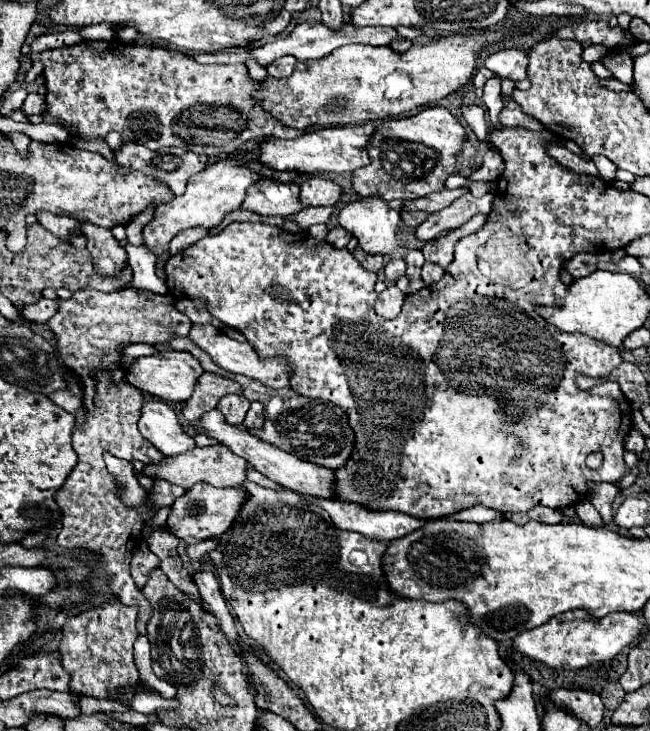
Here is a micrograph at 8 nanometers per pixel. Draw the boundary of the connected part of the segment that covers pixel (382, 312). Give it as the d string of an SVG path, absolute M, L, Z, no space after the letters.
M389 285L383 293L379 293L377 301L375 301L375 313L383 319L395 319L401 311L405 293L401 293L395 285Z

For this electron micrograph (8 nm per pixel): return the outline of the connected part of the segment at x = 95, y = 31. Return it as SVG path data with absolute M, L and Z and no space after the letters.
M101 23L101 25L91 25L91 27L81 27L81 29L79 29L79 35L81 35L83 39L109 41L109 39L113 39L113 29L111 29L111 25Z

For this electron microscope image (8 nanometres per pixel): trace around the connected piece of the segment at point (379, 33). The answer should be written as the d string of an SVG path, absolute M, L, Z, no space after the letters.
M299 23L293 33L289 35L283 35L283 37L277 37L273 39L271 43L263 45L263 47L257 47L257 49L242 49L240 51L230 51L224 49L221 51L215 51L211 53L198 53L194 54L192 57L197 62L202 64L219 64L219 65L228 65L236 63L245 63L249 59L257 61L261 67L269 67L275 59L283 57L283 55L295 55L299 61L309 61L309 59L321 59L325 55L329 55L333 49L337 47L343 47L343 45L351 45L351 43L363 43L363 45L375 45L375 47L381 47L381 45L391 45L391 41L399 39L401 35L397 33L397 29L393 27L355 27L353 23L345 23L341 27L341 31L333 33L331 29L327 29L325 25L321 23Z

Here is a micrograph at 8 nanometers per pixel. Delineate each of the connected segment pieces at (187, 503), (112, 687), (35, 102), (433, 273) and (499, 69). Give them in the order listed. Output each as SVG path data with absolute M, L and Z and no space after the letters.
M197 483L191 489L187 489L187 493L173 503L169 519L167 519L167 527L171 533L175 533L187 545L195 543L195 541L219 537L235 523L235 517L239 515L239 509L245 503L247 503L247 491L243 487L217 489L207 483Z
M111 601L91 607L65 621L63 639L57 651L61 655L63 669L71 675L69 689L73 693L95 699L119 699L123 689L131 689L139 683L137 667L133 663L133 641L139 635L135 629L135 617L135 607Z
M29 93L21 109L25 109L25 113L39 113L39 111L33 111L33 109L45 109L45 107L47 107L47 103L45 103L45 97L43 95Z
M425 263L425 279L423 279L425 285L431 285L431 283L439 281L441 275L443 275L443 269L441 269L439 265L435 265L435 263Z
M501 49L485 59L485 67L499 77L507 77L511 81L521 81L527 77L527 57L515 49Z

